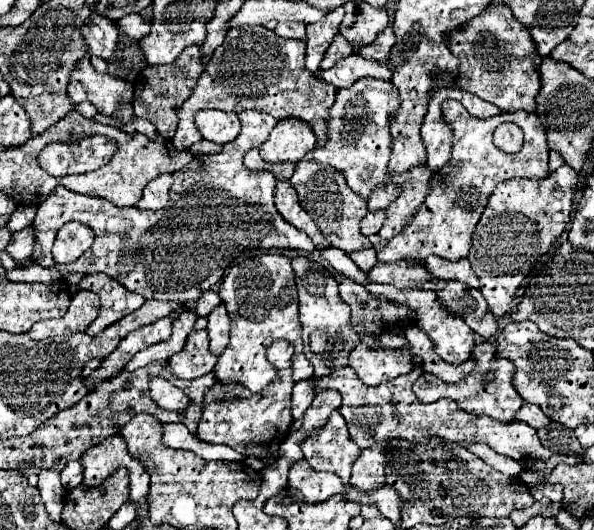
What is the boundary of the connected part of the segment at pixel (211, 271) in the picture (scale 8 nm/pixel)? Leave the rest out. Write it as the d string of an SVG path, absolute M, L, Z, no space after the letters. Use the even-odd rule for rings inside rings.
M243 111L239 113L241 119L241 133L217 155L195 155L195 159L183 167L183 171L173 173L173 187L169 193L169 207L159 211L139 211L137 207L115 207L113 203L87 197L79 193L71 193L65 187L55 187L55 191L37 207L35 215L35 251L33 261L41 267L57 267L61 275L67 273L105 273L111 279L119 281L125 289L143 295L145 299L165 299L165 301L195 301L199 299L201 291L211 289L223 279L225 269L235 261L235 249L295 249L303 253L313 253L313 241L299 229L291 227L275 209L275 177L267 173L251 173L243 167L243 155L253 149L261 147L267 139L271 129L275 127L275 119L271 115L263 115L257 111ZM81 221L83 225L95 231L95 243L85 251L83 257L67 264L53 263L51 247L57 237L57 231L69 223Z

